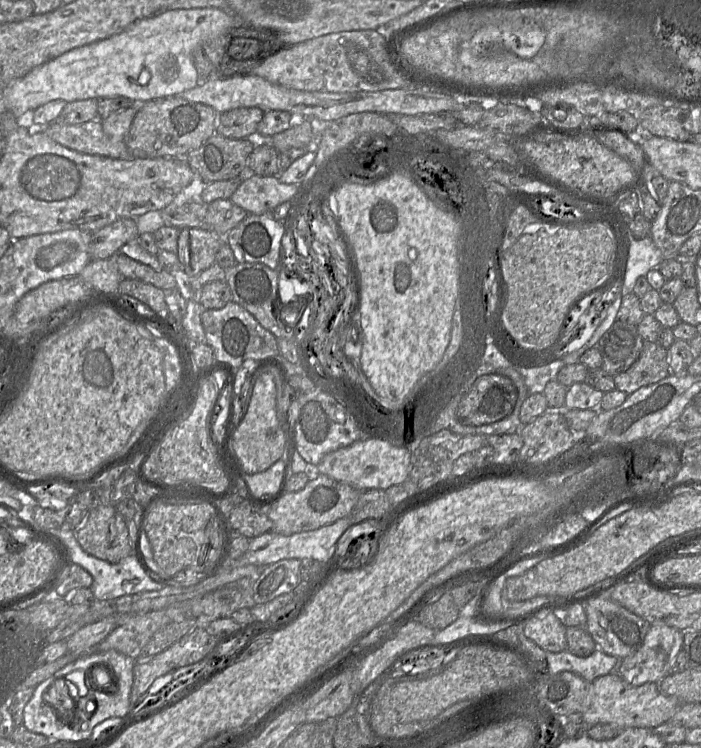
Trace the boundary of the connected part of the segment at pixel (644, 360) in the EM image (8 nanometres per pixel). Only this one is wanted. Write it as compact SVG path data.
M644 342L638 359L625 372L613 378L615 388L629 395L642 386L662 380L670 373L667 349L658 342Z

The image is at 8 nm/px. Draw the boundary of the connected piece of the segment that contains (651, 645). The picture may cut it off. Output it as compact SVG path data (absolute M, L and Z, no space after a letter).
M650 624L649 630L640 648L633 654L618 659L609 674L619 674L631 685L642 685L649 682L660 682L674 672L674 664L683 645L683 632L665 624Z

